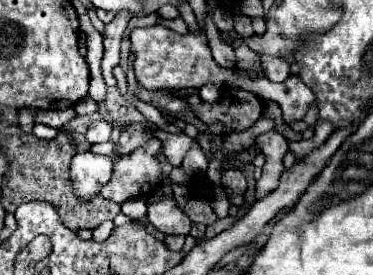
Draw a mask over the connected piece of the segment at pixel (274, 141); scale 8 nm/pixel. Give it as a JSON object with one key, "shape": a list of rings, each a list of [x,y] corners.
{"shape":[[[275,131],[261,133],[255,143],[261,149],[261,153],[265,155],[263,177],[257,181],[257,199],[259,199],[277,187],[279,177],[285,171],[283,157],[289,151],[289,147],[287,147],[287,139]]]}

